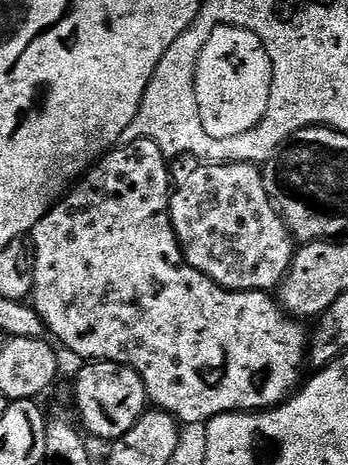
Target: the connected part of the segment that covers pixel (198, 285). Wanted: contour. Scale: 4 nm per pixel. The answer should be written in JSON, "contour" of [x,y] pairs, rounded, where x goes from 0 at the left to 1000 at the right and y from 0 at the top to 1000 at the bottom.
{"contour":[[[397,297],[388,305],[342,312],[296,331],[236,376],[221,398],[144,445],[141,456],[98,484],[92,497],[103,542],[103,594],[92,634],[98,667],[132,699],[141,725],[170,746],[193,744],[218,768],[236,770],[233,774],[330,778],[348,787],[379,789],[402,809],[402,817],[414,817],[422,858],[451,880],[483,886],[497,899],[511,901],[514,910],[589,912],[635,890],[750,886],[807,873],[859,837],[871,819],[868,785],[882,785],[885,778],[885,710],[868,703],[876,699],[865,690],[825,675],[773,630],[750,624],[649,624],[638,615],[624,615],[598,594],[586,594],[586,585],[563,585],[563,576],[534,566],[511,510],[489,480],[494,389],[489,391],[489,366],[477,355],[477,329],[445,305],[422,297]]]}

